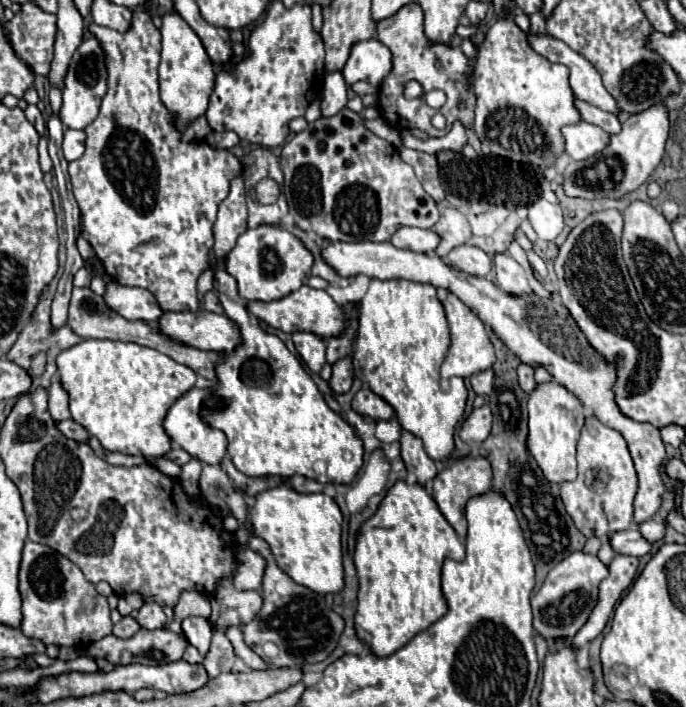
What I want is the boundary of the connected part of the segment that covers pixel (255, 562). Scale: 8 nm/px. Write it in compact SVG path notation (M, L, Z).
M239 548L235 554L237 560L237 570L235 570L235 586L237 590L261 590L263 574L265 574L265 558L251 550L251 548Z

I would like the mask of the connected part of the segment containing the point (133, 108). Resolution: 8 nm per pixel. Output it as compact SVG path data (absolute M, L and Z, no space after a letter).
M135 12L131 30L125 34L97 24L91 24L89 30L101 46L105 46L109 80L99 116L85 128L89 134L89 140L85 140L85 154L69 162L73 194L81 210L81 234L93 246L105 272L115 282L149 290L161 310L197 312L203 306L197 298L197 278L205 266L209 266L217 206L227 198L231 180L241 174L241 164L229 150L213 150L201 140L189 144L179 140L181 132L173 128L171 116L159 98L157 66L161 34L147 12Z

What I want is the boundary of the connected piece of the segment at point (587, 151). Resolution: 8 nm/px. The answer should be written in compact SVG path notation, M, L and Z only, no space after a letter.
M587 122L565 126L563 136L565 136L565 152L573 160L587 160L605 150L609 144L609 134L599 126Z

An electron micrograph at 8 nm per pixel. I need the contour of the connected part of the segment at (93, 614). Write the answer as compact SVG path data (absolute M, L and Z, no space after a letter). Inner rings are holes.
M31 540L25 542L19 568L19 594L23 600L21 630L29 638L85 650L89 644L111 634L113 622L109 618L107 598L97 594L95 584L85 580L77 564L49 546Z

